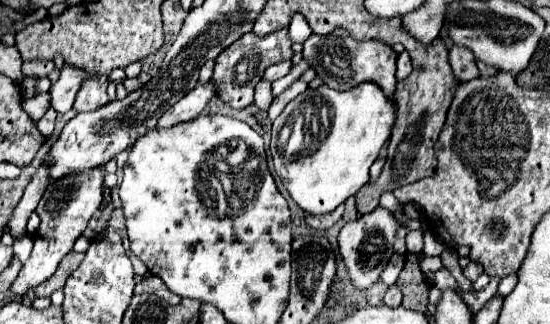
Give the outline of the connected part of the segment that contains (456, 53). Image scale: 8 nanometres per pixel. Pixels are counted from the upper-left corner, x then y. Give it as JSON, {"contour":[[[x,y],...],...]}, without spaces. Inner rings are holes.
{"contour":[[[453,46],[449,52],[449,64],[453,70],[453,76],[457,76],[459,82],[467,82],[479,76],[479,70],[475,66],[475,56],[465,46]]]}

